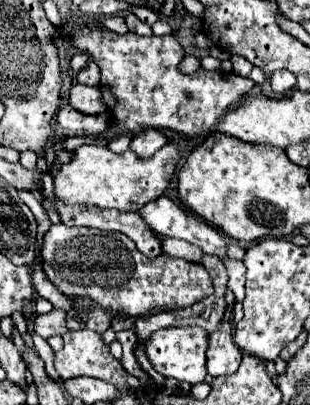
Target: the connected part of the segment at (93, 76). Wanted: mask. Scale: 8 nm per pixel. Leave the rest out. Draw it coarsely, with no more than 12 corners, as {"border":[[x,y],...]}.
{"border":[[89,62],[79,74],[79,84],[99,86],[99,68]]}

